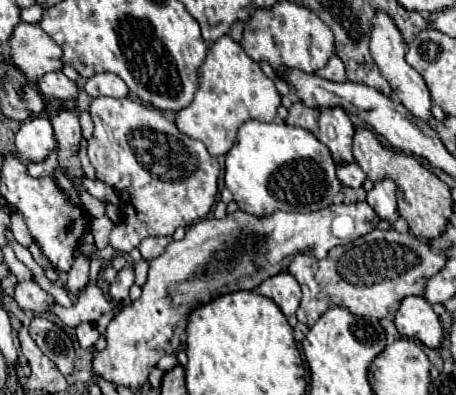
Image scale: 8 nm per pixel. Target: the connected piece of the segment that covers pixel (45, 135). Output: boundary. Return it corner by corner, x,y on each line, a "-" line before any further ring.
32,116
24,120
16,134
16,152
28,162
44,162
56,148
56,136
46,116

